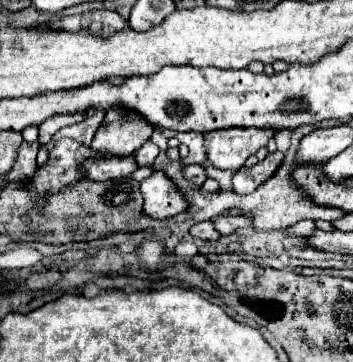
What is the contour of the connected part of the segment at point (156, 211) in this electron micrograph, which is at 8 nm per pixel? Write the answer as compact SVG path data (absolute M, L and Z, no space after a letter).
M153 172L141 182L143 212L151 218L165 220L187 210L183 194L173 186L173 182L163 172Z

